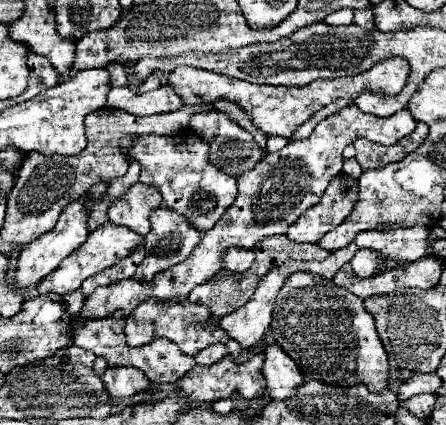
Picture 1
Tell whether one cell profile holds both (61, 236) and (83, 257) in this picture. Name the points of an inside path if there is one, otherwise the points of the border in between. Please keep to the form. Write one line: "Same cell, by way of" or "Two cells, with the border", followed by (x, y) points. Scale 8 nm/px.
Two cells, with the border (37, 284), (44, 276), (56, 270), (72, 252), (80, 248), (86, 242), (89, 233)

